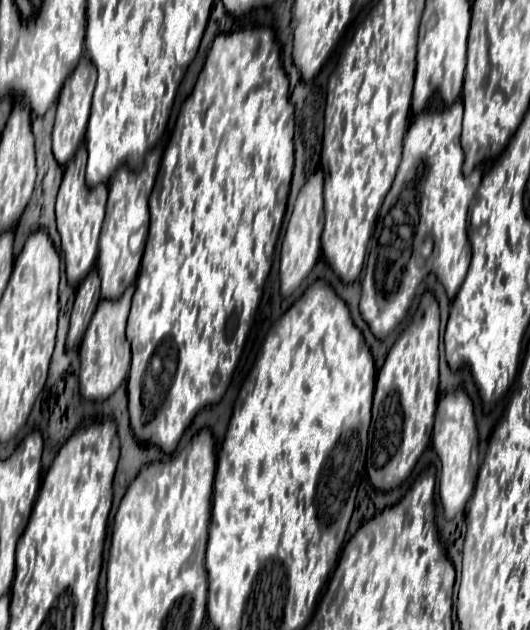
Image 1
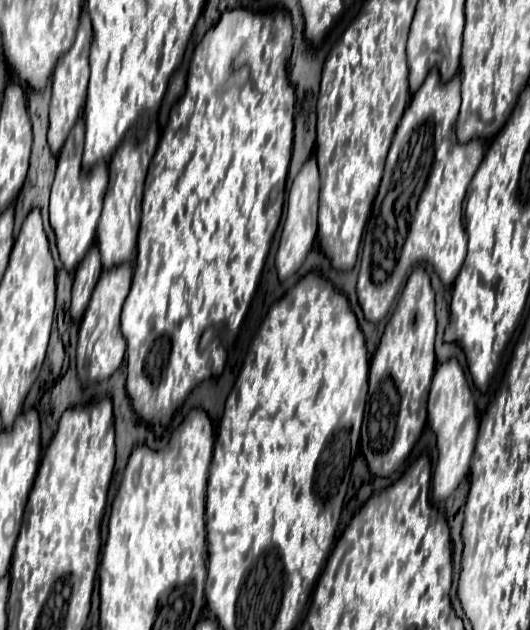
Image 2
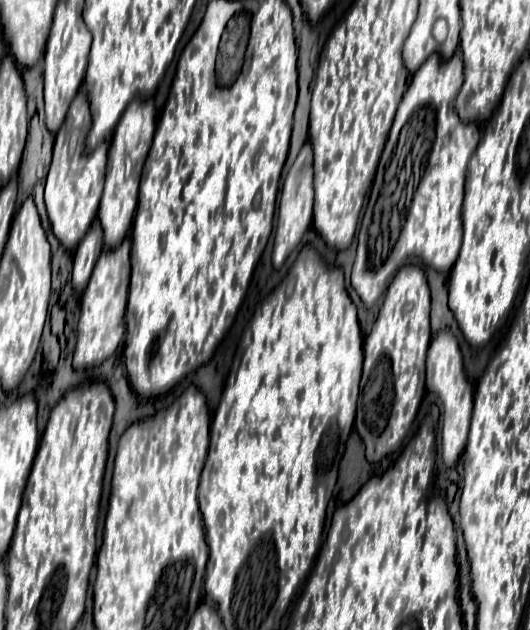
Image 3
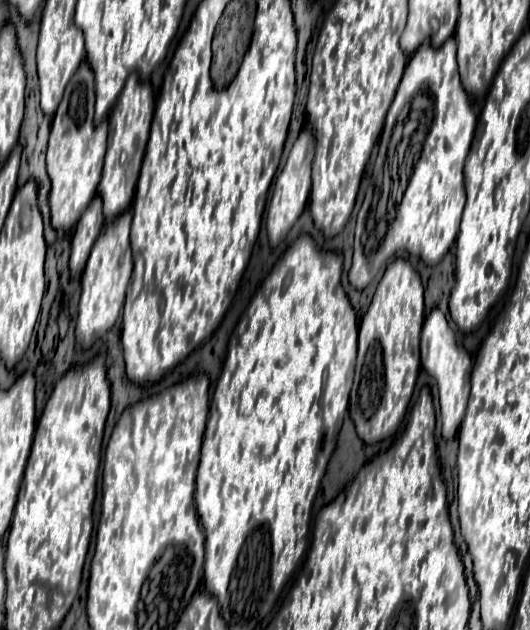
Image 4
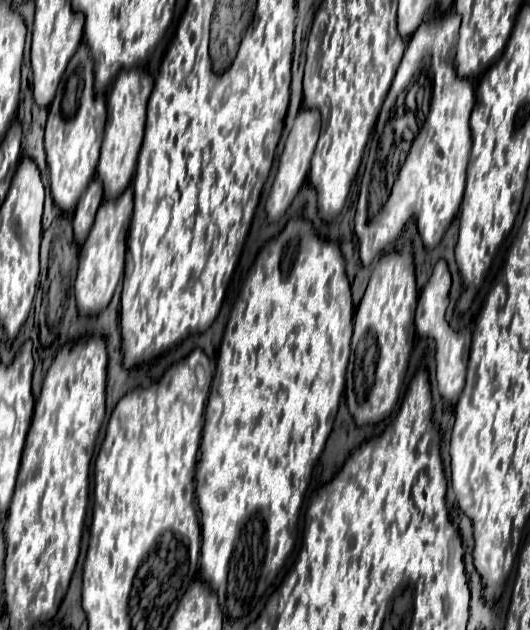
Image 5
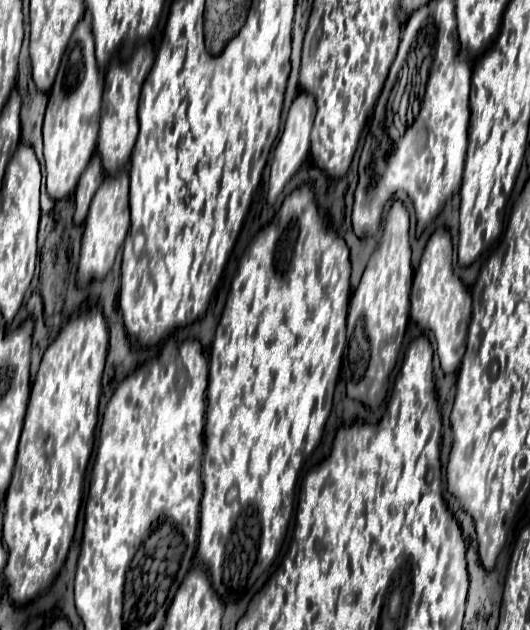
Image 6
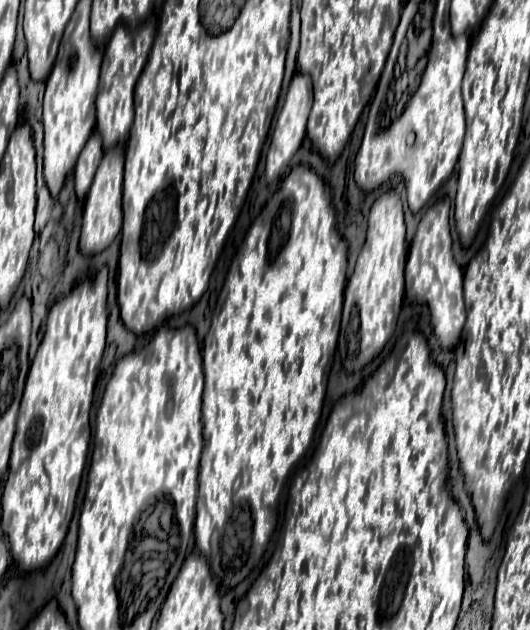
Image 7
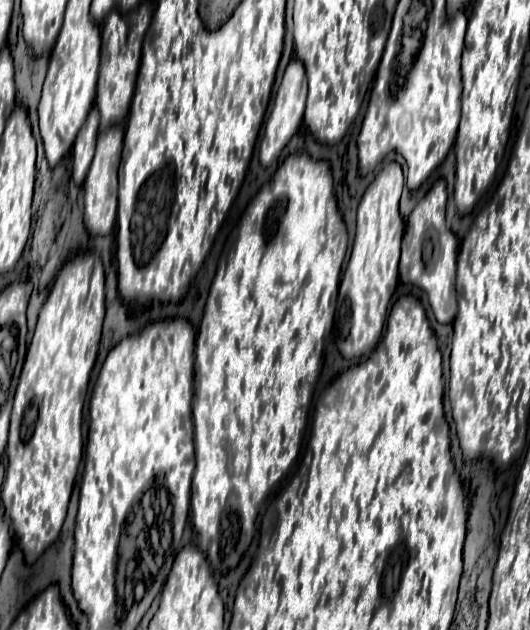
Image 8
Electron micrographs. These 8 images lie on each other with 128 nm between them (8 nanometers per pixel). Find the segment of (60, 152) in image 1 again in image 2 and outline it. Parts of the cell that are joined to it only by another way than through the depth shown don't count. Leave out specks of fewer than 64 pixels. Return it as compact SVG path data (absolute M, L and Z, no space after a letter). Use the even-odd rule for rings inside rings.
M82 10L80 16L80 26L76 34L74 46L58 60L54 76L52 76L52 102L50 102L50 130L48 130L48 144L52 148L52 154L58 156L60 148L64 146L64 140L68 138L70 130L74 128L76 120L84 112L84 102L86 102L86 88L90 80L90 66L88 66L88 52L92 44L92 26L88 12Z

